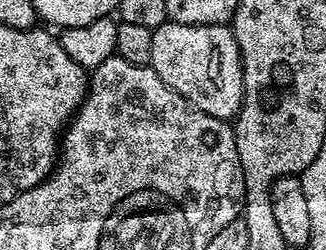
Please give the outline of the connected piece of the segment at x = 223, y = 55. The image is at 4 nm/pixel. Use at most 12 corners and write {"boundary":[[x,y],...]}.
{"boundary":[[169,21],[150,66],[210,117],[235,120],[244,62],[227,26]]}

